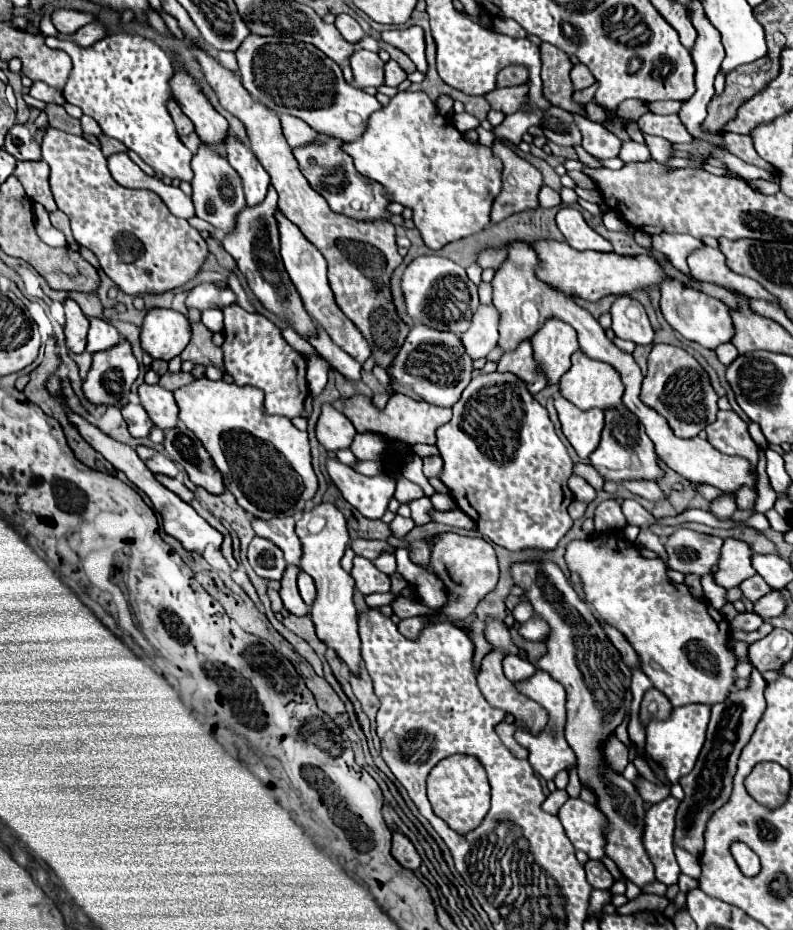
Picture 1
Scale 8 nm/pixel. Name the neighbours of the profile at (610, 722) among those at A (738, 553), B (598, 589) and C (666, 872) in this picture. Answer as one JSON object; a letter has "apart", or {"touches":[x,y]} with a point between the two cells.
{"A":"apart","B":{"touches":[593,610]},"C":{"touches":[644,847]}}

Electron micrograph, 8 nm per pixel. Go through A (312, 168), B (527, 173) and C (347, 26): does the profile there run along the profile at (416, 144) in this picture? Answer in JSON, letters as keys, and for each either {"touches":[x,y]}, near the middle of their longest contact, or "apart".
{"A":{"touches":[364,175]},"B":{"touches":[501,183]},"C":"apart"}

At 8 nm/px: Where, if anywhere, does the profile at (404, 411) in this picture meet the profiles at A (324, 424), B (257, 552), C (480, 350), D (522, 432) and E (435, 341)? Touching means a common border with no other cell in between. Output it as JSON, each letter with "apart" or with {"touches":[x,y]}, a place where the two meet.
{"A":{"touches":[349,420]},"B":"apart","C":"apart","D":{"touches":[442,424]},"E":{"touches":[423,400]}}

